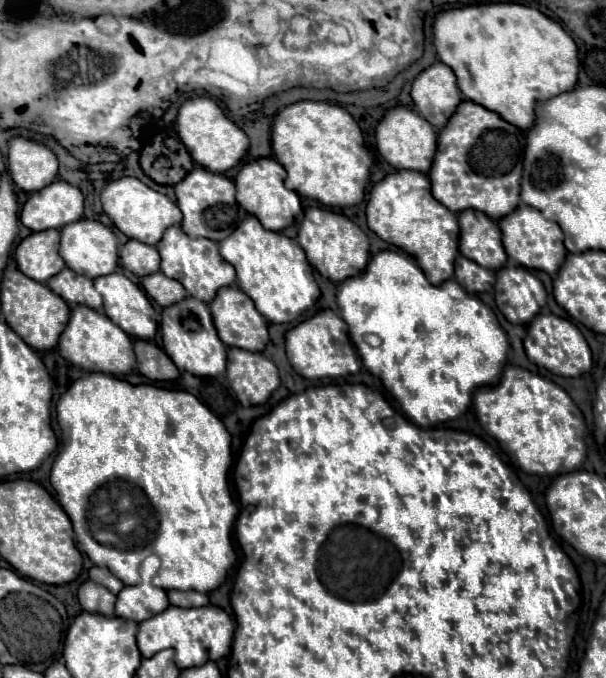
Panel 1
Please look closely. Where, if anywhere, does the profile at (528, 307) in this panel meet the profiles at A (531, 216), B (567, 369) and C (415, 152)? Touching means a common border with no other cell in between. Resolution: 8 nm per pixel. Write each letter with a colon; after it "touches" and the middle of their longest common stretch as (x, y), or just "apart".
A: touches (523, 266)
B: touches (534, 318)
C: apart

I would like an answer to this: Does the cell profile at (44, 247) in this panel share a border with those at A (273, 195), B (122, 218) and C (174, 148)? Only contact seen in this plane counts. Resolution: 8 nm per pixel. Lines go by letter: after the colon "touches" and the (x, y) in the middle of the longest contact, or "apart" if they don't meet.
A: apart
B: apart
C: apart

